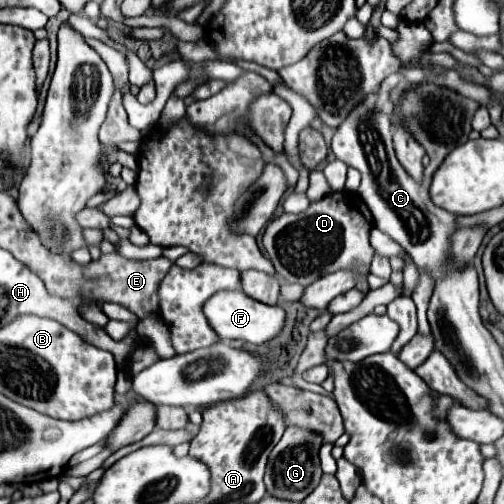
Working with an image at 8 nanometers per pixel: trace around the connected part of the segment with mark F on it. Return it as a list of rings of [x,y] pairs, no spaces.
[[[243,291],[235,293],[215,293],[211,301],[207,301],[205,309],[207,319],[211,321],[211,327],[219,333],[221,339],[241,339],[251,345],[263,345],[275,339],[283,327],[285,327],[285,311],[281,307],[265,305],[261,301],[255,301],[247,297]]]

